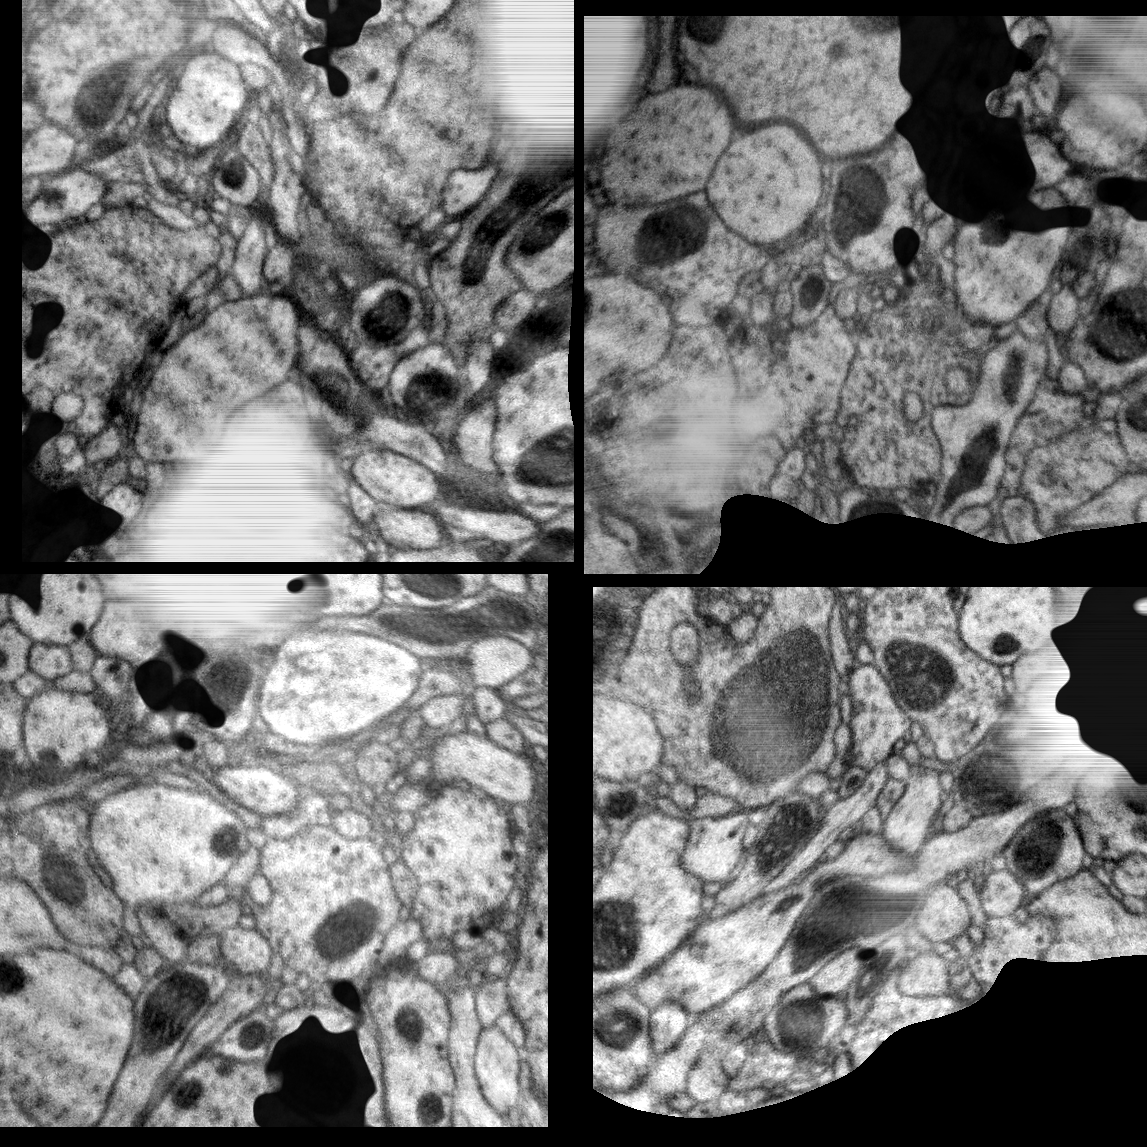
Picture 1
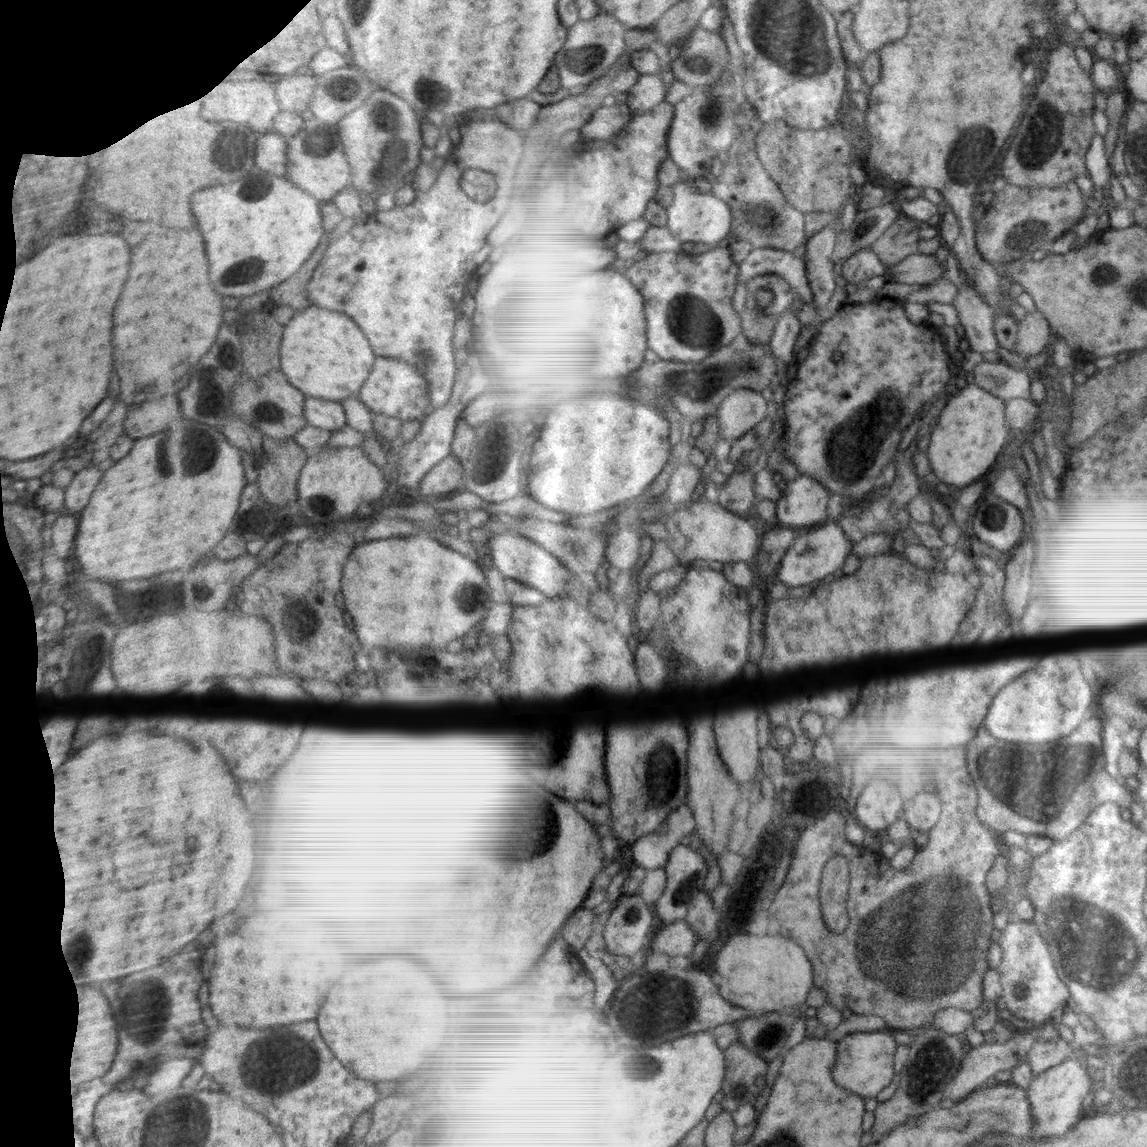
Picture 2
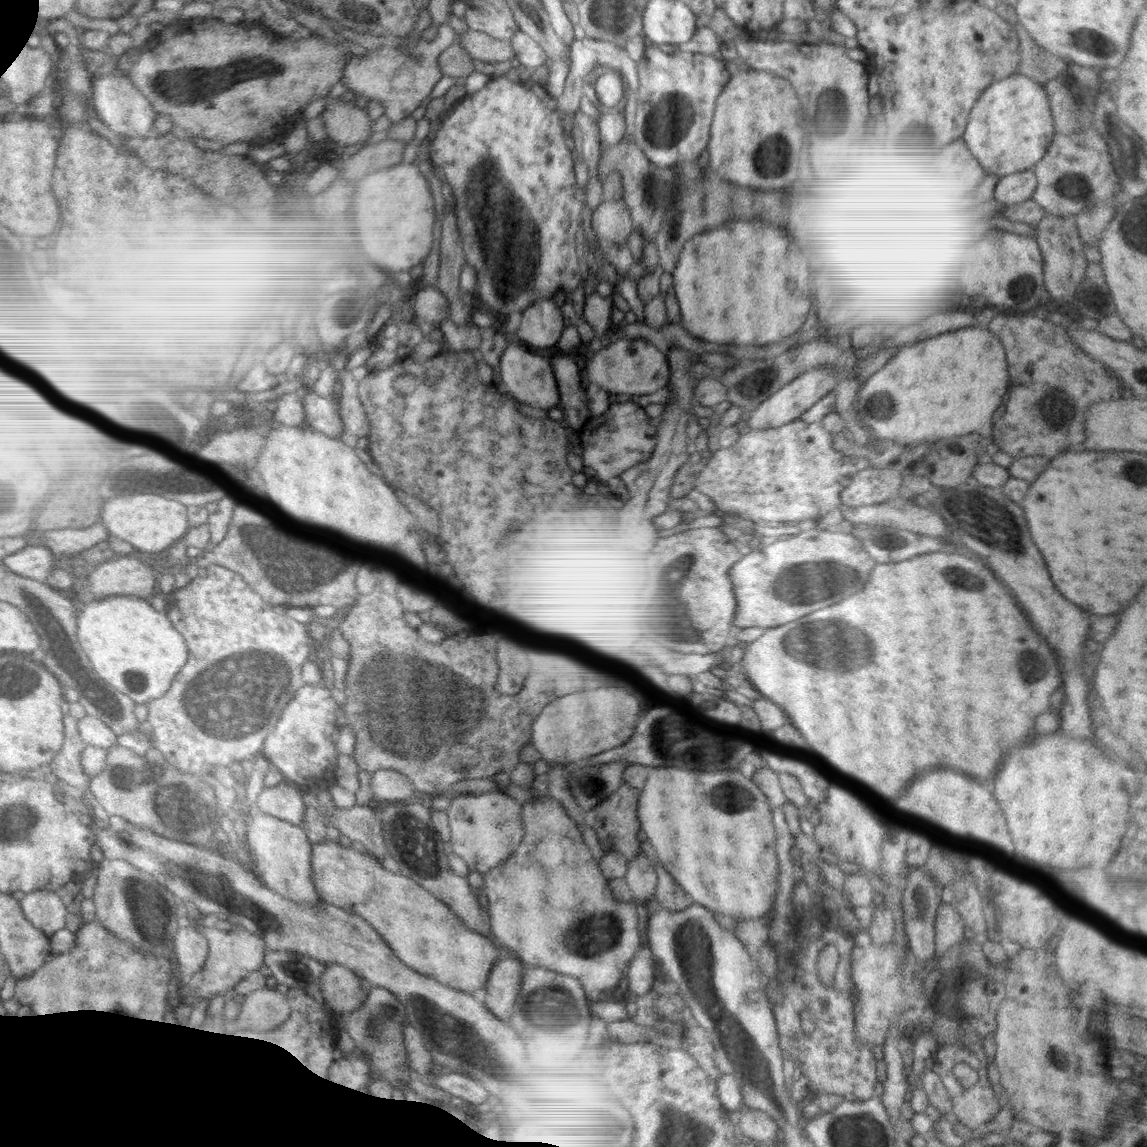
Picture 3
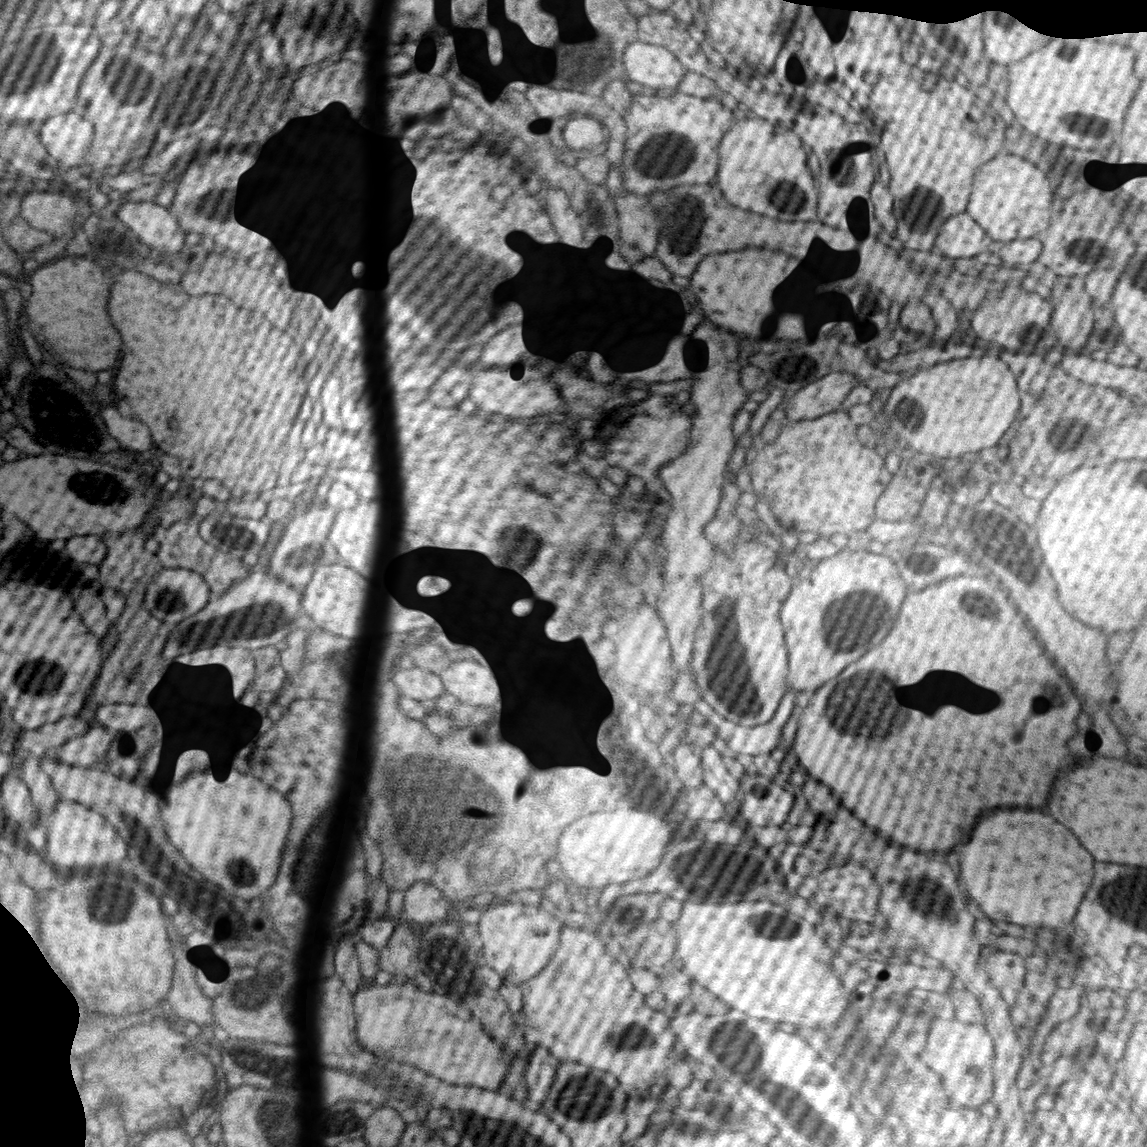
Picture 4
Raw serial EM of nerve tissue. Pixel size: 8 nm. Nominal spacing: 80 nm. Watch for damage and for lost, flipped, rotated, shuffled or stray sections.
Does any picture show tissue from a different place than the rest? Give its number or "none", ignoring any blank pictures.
none

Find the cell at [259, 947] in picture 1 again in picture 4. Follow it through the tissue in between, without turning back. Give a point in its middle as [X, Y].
[903, 498]

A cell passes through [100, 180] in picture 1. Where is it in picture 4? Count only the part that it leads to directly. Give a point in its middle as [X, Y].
[510, 391]

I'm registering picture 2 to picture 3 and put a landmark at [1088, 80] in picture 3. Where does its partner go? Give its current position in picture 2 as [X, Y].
[246, 311]

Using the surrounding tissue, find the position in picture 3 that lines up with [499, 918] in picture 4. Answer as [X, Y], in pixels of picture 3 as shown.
[468, 805]

